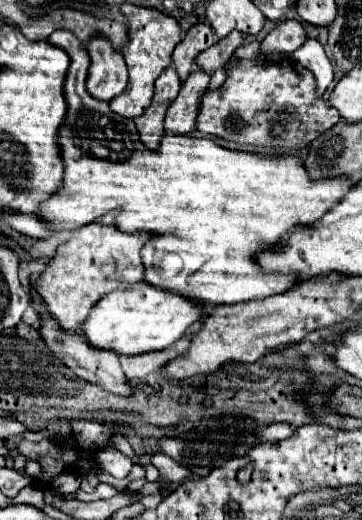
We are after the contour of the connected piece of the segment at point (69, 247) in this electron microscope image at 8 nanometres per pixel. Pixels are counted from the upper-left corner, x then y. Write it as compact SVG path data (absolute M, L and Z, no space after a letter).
M88 225L80 231L80 235L70 241L70 233L66 241L56 249L56 255L48 263L48 269L36 279L34 289L46 301L52 317L58 319L60 327L66 331L78 331L82 319L90 315L90 307L102 299L102 295L116 289L130 289L144 279L144 265L140 259L140 251L146 243L144 239L134 239L130 233L120 231L112 225Z

